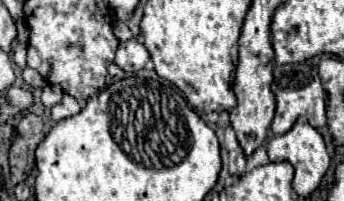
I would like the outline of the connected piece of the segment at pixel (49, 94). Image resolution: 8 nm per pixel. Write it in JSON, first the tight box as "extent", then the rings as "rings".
{"extent":[42,84,62,108],"rings":[[[46,84],[44,86],[44,90],[42,90],[42,102],[44,102],[44,106],[48,106],[48,108],[52,108],[54,104],[58,104],[62,100],[62,90],[58,90],[56,86],[52,88],[50,84]]]}

